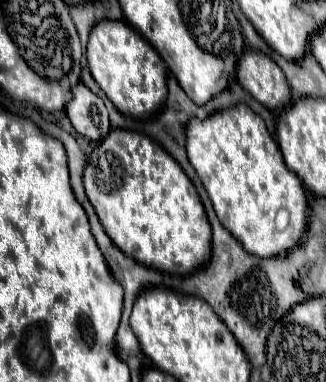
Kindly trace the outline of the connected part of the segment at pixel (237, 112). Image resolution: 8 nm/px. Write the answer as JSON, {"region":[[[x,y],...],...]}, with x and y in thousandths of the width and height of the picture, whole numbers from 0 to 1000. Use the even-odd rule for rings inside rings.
{"region":[[[761,272],[706,277],[626,314],[583,309],[571,330],[571,398],[681,592],[712,618],[730,618],[761,660],[834,675],[883,660],[926,623],[926,597],[939,597],[926,476],[883,445],[810,314]]]}

